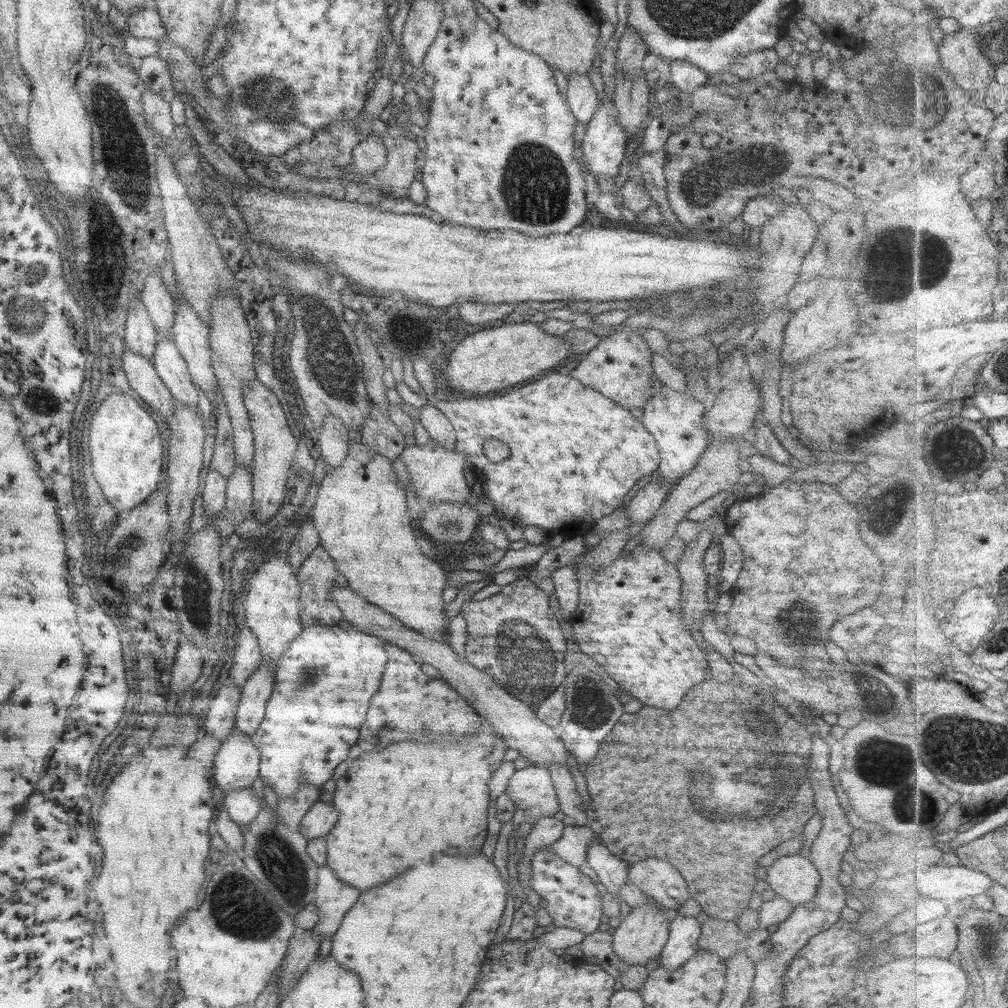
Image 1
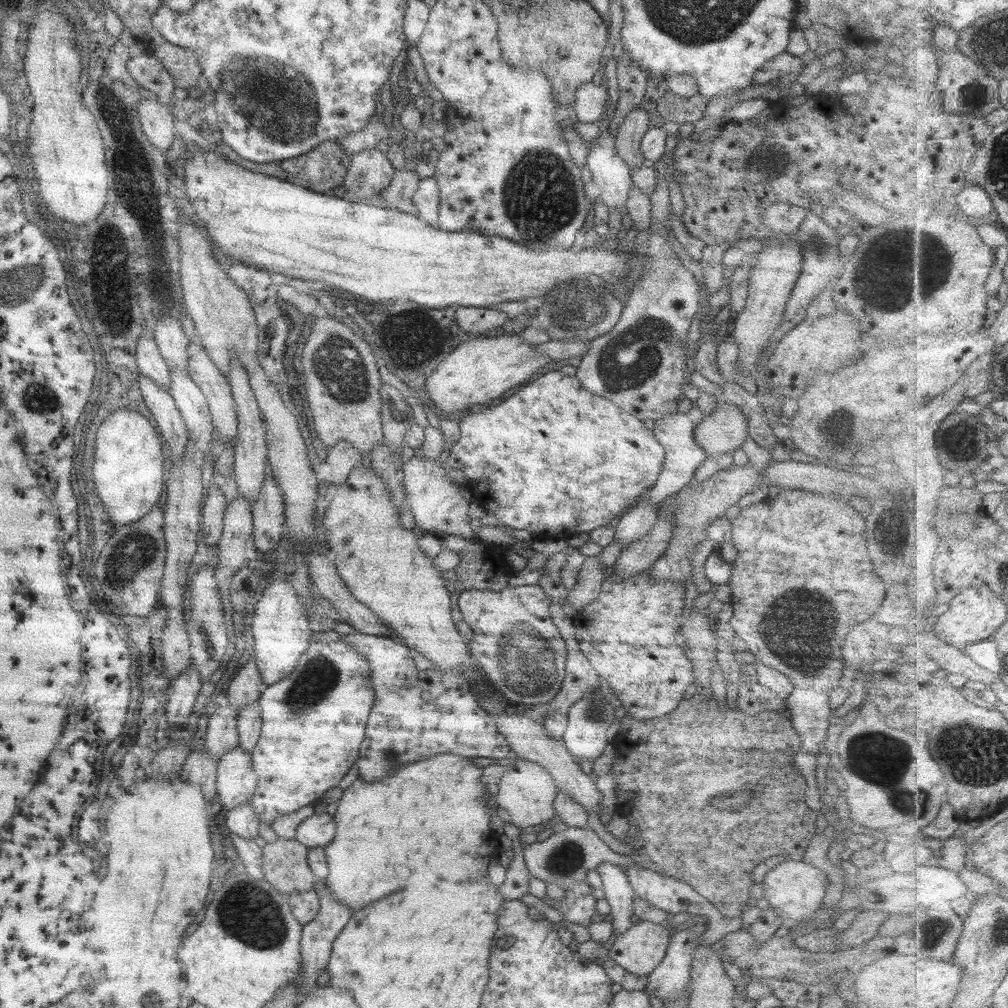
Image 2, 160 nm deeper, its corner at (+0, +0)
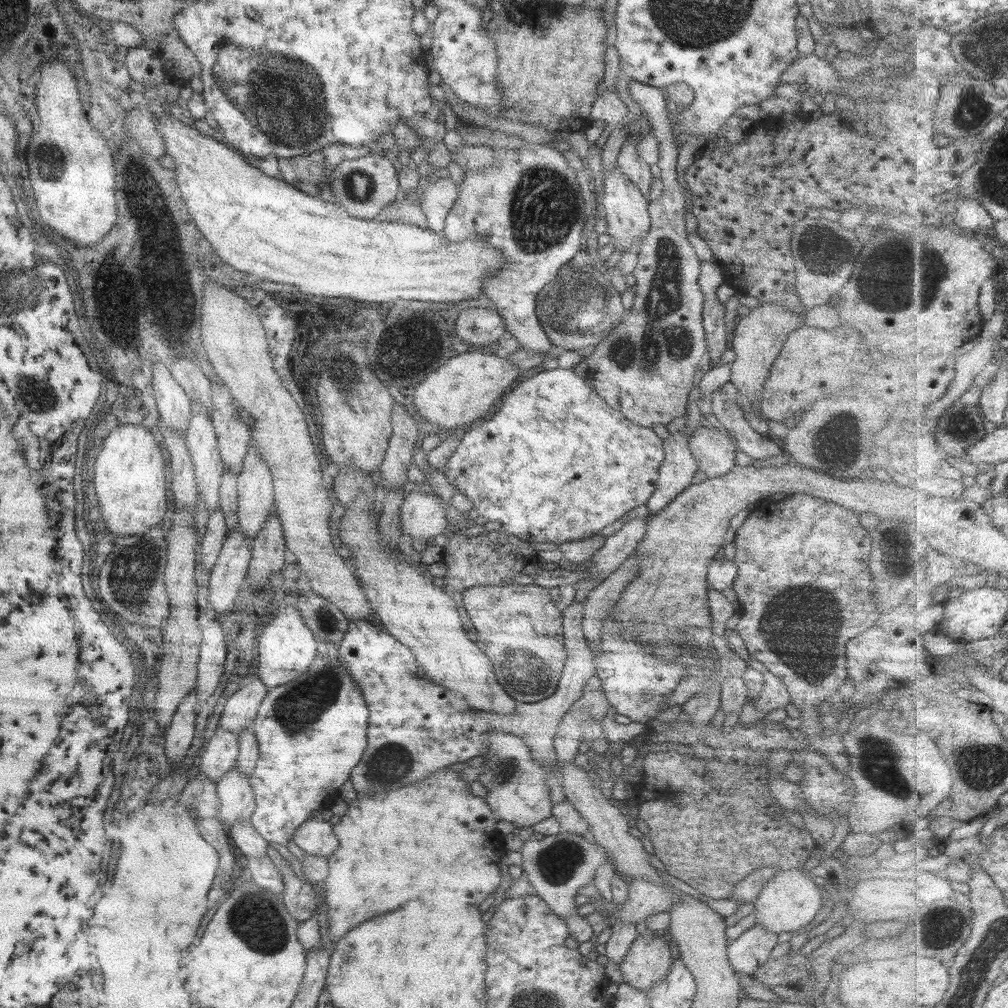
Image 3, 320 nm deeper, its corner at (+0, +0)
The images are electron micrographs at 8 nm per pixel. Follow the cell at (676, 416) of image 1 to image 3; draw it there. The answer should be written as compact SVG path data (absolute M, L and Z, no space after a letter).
M685 424L677 433L667 434L666 439L662 440L664 457L658 468L653 492L645 501L650 516L665 508L677 494L687 488L698 470L696 460L687 446L690 434Z

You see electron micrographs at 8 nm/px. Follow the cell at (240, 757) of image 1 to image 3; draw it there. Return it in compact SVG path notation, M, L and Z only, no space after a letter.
M235 766L214 784L219 808L216 818L225 829L235 823L250 823L254 797L249 780Z

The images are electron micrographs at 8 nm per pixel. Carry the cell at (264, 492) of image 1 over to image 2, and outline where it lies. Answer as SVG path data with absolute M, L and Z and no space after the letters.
M266 467L266 479L250 505L253 544L258 554L267 554L283 540L284 506L279 488Z

